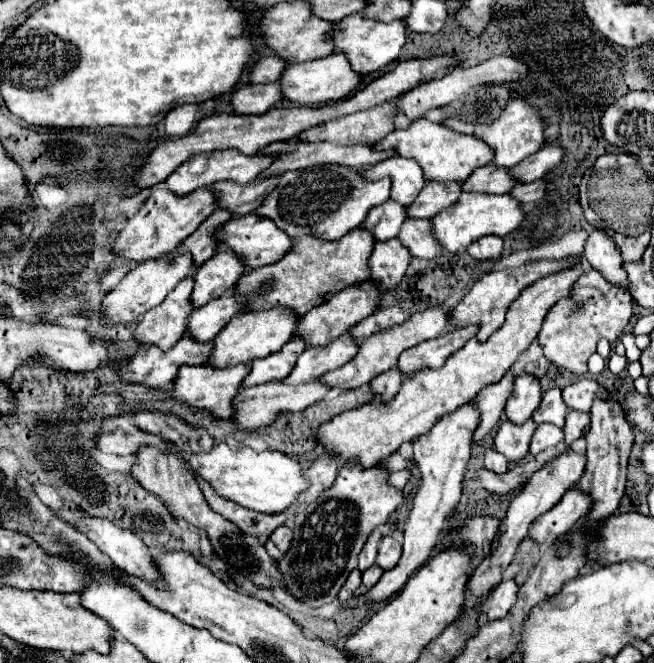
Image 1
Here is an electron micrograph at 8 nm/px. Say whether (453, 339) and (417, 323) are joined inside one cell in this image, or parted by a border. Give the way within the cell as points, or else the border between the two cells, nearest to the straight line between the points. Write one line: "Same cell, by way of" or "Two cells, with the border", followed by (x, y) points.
Two cells, with the border (397, 367), (399, 357), (404, 350), (417, 346), (420, 342), (439, 338), (443, 333), (452, 328)

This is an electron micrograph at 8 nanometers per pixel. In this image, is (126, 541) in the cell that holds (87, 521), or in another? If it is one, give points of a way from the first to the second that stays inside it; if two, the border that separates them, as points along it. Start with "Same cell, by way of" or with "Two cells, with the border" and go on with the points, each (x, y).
Same cell, by way of (107, 537)

